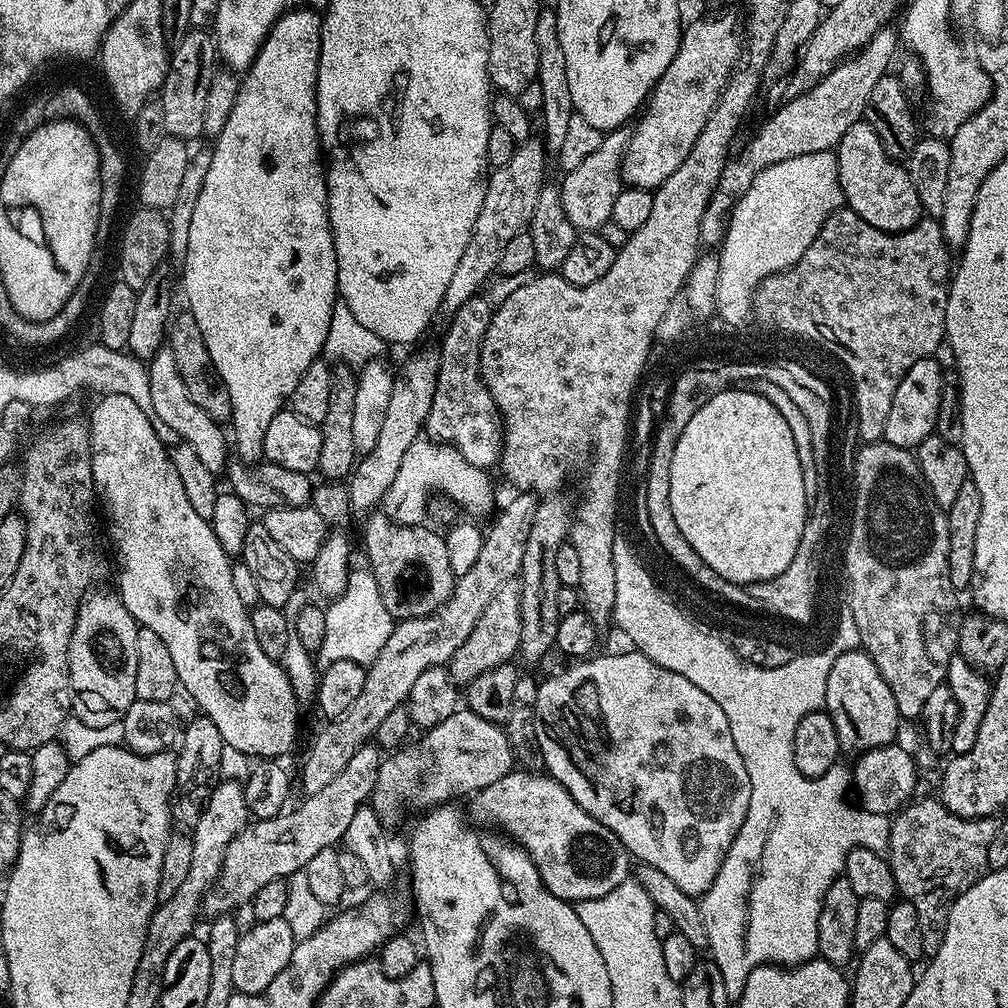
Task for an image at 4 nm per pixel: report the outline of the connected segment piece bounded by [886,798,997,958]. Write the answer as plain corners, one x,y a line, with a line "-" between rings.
932,798
932,800
919,800
915,799
912,803
900,809
891,817
888,825
888,850
886,853
886,859
890,867
892,867
892,873
896,879
896,891
903,899
910,902
910,906
914,906
914,910
918,910
918,922
922,922
922,946
924,947
925,957
931,958
933,954
938,950
938,946
942,946
942,938
944,937
944,931
946,930
946,922
948,921
948,915
950,910
954,906
954,902
958,897
970,890
970,886
974,886
974,882
978,882
984,876
984,873
989,871
988,859
990,858
990,842
994,838
996,833
997,821
990,816
983,816
975,820
974,818
962,818
958,814
954,814
950,809
945,806
938,798

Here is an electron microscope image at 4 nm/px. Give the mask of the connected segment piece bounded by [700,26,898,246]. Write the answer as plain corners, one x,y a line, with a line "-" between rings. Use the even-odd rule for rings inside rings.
889,26
878,30
878,34
874,34
874,38
870,38
870,42
865,44
859,52
855,53
851,58
845,58
840,61
836,67
831,68
822,79
820,79
812,88
805,88
795,93
793,100
788,100
760,129
756,132
756,137
741,150
740,153
733,155
729,159
728,165
722,170
722,178
718,182
718,186
714,190
714,194
710,198
710,202
706,208
706,214
702,216
702,226
700,227
700,243
701,245
713,246
719,245
724,239
724,234
728,226
728,217
733,208
736,207
736,201
741,200
746,194
746,190
750,190
750,186
754,182
754,178
758,178
758,174
762,170
766,170
770,166
774,166
778,162
786,162
786,158
798,158
802,154
818,154
819,152
830,152
839,144
842,134
846,134
846,130
850,130
850,126
854,126
854,122
862,119
866,110
866,102
870,102
870,94
874,90
874,85
878,83
878,78
889,75
892,59
896,56
896,40
898,44
898,32
895,27

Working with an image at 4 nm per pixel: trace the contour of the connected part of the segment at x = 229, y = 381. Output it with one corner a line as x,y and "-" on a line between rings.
293,8
274,22
270,34
264,39
264,45
258,50
254,62
246,69
248,76
239,81
239,92
233,110
223,127
220,136
211,145
212,157
210,170
207,171
206,182
195,203
194,216
190,223
190,238
186,246
186,254
182,261
184,267
184,296
188,299
187,311
192,313
194,322
198,322
198,330
204,339
204,348
210,354
212,366
228,387
232,419
230,436
234,441
234,452
245,464
258,464
264,460
264,443
266,429
270,427
270,418
278,414
291,401
294,386
298,386
298,378
306,374
306,366
310,366
324,351
326,334
330,330
330,318
334,306
338,302
336,291
336,251
332,230
328,226
328,177
326,164
322,159
320,132
316,129
316,75
318,74
318,58
320,57
320,21
319,11
310,8

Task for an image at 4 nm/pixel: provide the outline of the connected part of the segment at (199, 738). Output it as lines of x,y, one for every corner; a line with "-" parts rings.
196,714
188,725
183,725
178,740
180,753
174,756
174,799
170,805
170,815
181,829
191,830
196,827
213,788
221,779
219,763
224,744
222,734
218,734
218,726
214,726
214,722
210,722
206,715

